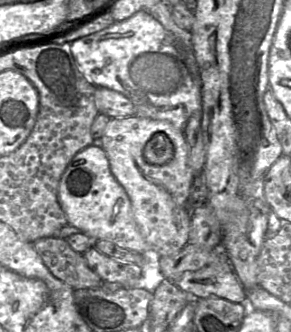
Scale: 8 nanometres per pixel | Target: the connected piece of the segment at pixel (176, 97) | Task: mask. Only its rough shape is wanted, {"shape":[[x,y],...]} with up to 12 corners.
{"shape":[[144,9],[74,40],[85,80],[183,131],[202,111],[192,42]]}

